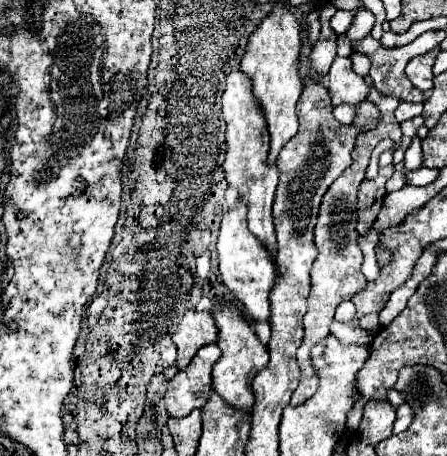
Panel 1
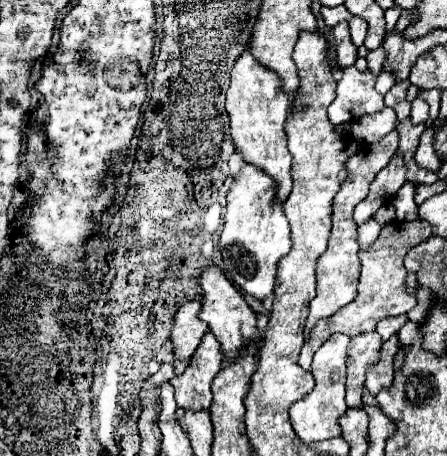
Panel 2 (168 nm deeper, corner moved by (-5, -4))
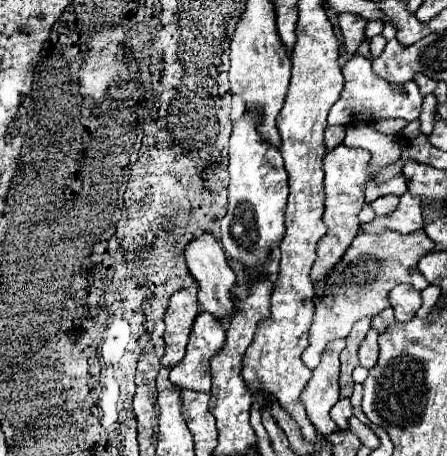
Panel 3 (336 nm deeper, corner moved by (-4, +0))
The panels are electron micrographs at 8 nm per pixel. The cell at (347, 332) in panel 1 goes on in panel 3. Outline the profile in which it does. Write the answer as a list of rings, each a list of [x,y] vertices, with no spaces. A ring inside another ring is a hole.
[[[385,230],[381,234],[359,232],[345,252],[343,260],[335,266],[335,272],[327,278],[327,300],[317,304],[311,328],[309,328],[309,346],[301,354],[301,360],[307,368],[315,368],[321,352],[327,342],[335,338],[345,338],[351,332],[351,326],[361,318],[373,318],[381,310],[389,308],[389,292],[399,284],[411,284],[415,290],[423,290],[429,282],[417,270],[419,260],[431,250],[431,240],[423,230],[411,234],[399,234],[393,230]]]

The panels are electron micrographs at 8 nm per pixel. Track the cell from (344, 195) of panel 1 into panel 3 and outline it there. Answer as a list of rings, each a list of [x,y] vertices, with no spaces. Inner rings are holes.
[[[337,146],[333,148],[323,162],[325,168],[325,194],[327,194],[327,202],[325,202],[325,214],[323,214],[323,222],[327,226],[327,234],[325,238],[319,242],[317,246],[317,260],[313,264],[313,272],[311,272],[311,280],[315,284],[315,296],[313,302],[319,304],[323,302],[327,296],[321,290],[321,282],[333,272],[333,268],[337,266],[337,262],[341,262],[343,254],[347,252],[347,248],[351,246],[353,238],[357,236],[361,224],[357,220],[357,214],[361,212],[361,208],[365,206],[365,184],[367,184],[367,176],[369,176],[369,162],[371,162],[371,152],[363,150],[363,148],[347,148],[347,146]]]

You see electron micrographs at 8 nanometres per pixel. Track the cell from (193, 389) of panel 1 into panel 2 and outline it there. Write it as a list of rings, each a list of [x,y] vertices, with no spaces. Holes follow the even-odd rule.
[[[206,332],[200,346],[196,348],[188,368],[170,380],[176,390],[176,404],[186,410],[206,410],[212,404],[210,384],[212,378],[222,368],[224,354],[220,352],[220,342],[212,332]]]

